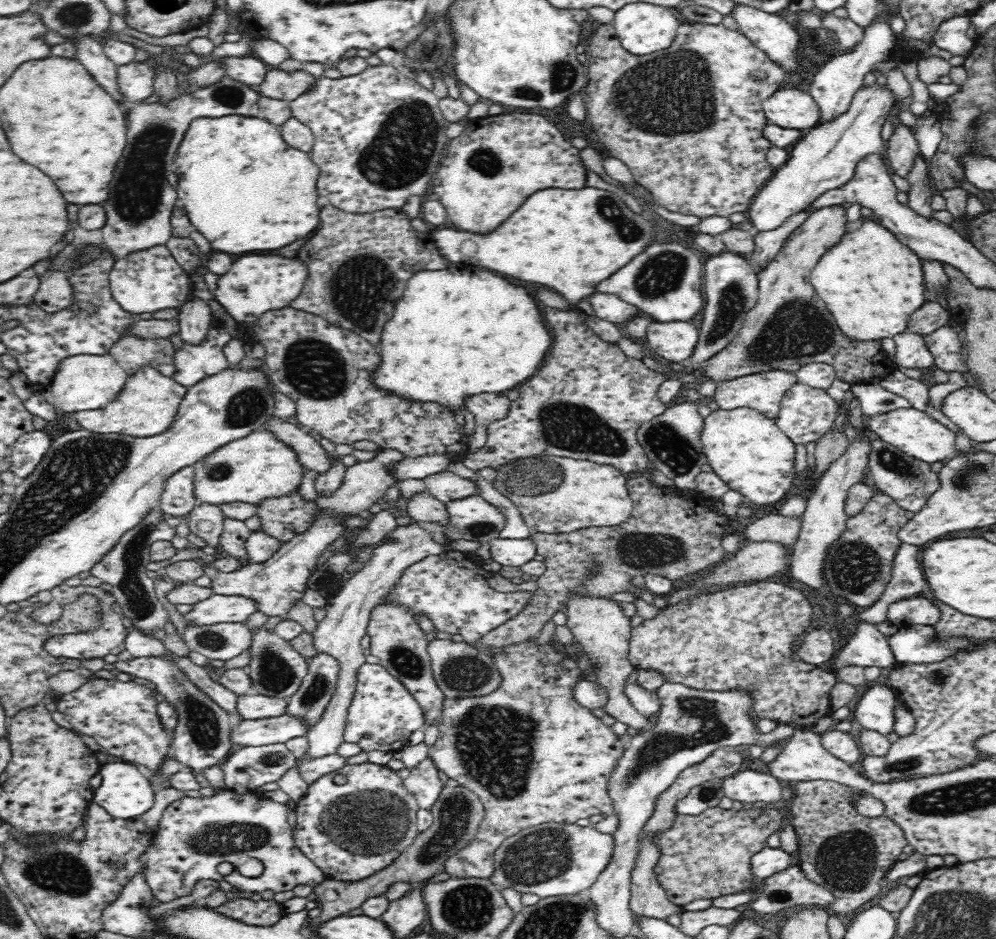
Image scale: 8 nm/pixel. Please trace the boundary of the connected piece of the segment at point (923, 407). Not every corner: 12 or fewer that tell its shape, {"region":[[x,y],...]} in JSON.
{"region":[[896,368],[879,383],[924,413],[932,407],[930,382]]}

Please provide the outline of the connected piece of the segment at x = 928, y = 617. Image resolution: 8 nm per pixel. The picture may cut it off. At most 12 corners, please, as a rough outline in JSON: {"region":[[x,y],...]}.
{"region":[[924,596],[894,600],[887,620],[898,630],[933,626],[938,610]]}

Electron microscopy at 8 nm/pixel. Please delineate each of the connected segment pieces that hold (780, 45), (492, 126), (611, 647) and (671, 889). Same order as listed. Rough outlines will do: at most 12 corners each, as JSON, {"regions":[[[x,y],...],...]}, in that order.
{"regions":[[[736,4],[739,31],[796,73],[798,32],[782,17]],[[544,116],[470,119],[432,178],[450,222],[490,234],[587,169]],[[570,592],[567,623],[608,692],[602,712],[653,727],[628,697],[631,618],[611,596]],[[715,806],[655,838],[682,908],[750,888],[780,812]]]}

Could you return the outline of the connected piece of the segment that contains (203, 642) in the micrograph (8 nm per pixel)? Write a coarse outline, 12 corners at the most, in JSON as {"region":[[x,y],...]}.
{"region":[[242,622],[186,628],[184,641],[210,660],[227,661],[252,646]]}

